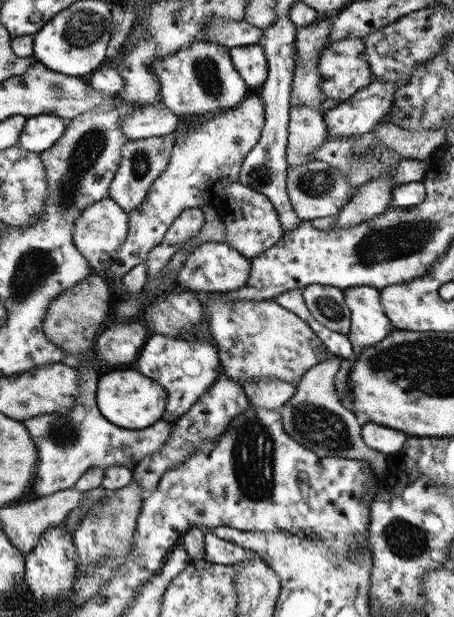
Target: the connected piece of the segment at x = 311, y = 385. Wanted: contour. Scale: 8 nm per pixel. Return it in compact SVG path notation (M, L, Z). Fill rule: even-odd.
M329 359L320 362L296 381L297 392L289 398L287 404L278 409L283 421L283 431L287 431L293 440L314 453L317 457L340 457L370 462L377 477L392 478L387 455L375 452L362 439L362 427L353 410L345 408L335 391L334 374L340 369L341 359Z

